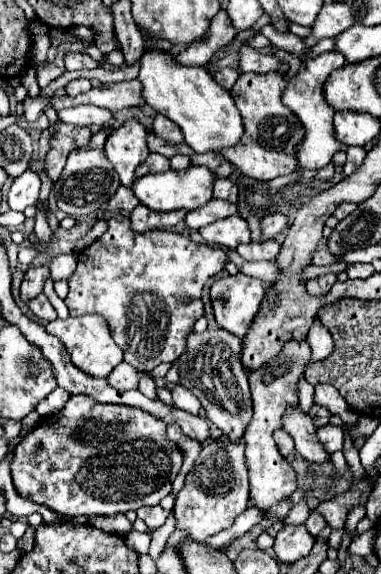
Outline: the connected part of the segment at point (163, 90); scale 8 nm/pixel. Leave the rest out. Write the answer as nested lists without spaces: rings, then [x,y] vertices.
[[[152,48],[140,60],[138,80],[144,86],[142,94],[148,106],[156,108],[162,116],[178,124],[184,134],[184,142],[190,144],[194,152],[220,152],[224,148],[238,144],[238,140],[242,138],[242,116],[230,92],[224,90],[202,66],[178,66],[168,52]]]

